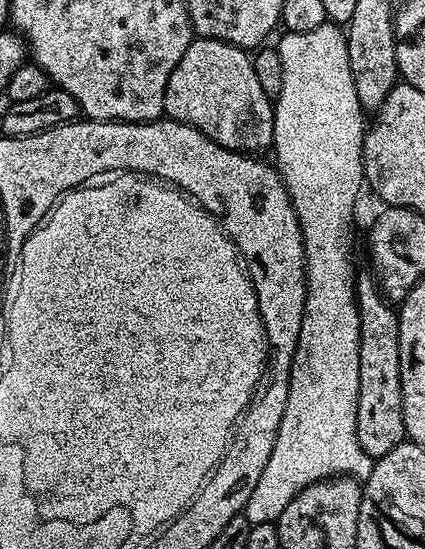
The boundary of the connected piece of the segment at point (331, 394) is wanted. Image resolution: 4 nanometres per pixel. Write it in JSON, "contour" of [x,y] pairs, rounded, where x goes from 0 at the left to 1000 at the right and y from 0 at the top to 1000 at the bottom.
{"contour":[[[769,44],[753,51],[734,51],[734,58],[680,58],[666,60],[666,69],[649,77],[649,89],[664,118],[664,158],[649,173],[645,186],[645,262],[640,281],[654,286],[649,308],[664,321],[664,332],[682,359],[687,379],[701,395],[711,443],[715,444],[715,466],[720,468],[720,574],[706,590],[706,619],[696,627],[696,641],[687,656],[687,678],[682,679],[682,705],[678,707],[678,736],[668,743],[668,765],[659,765],[659,780],[649,794],[649,809],[640,816],[640,831],[631,847],[621,851],[621,867],[612,867],[602,889],[593,889],[593,903],[584,903],[584,918],[574,931],[579,945],[591,958],[621,954],[624,951],[652,953],[654,942],[687,918],[687,911],[715,889],[758,876],[779,867],[821,867],[835,874],[856,874],[871,863],[882,836],[868,834],[847,816],[838,794],[838,736],[842,734],[842,709],[847,707],[847,576],[842,574],[842,530],[838,526],[838,497],[833,499],[833,373],[842,368],[842,352],[856,346],[856,311],[852,306],[852,253],[856,250],[856,228],[852,230],[852,208],[856,195],[838,175],[838,153],[833,133],[819,117],[819,80],[807,49],[795,44]]]}

